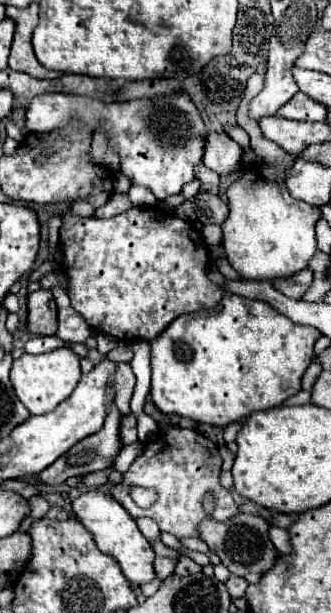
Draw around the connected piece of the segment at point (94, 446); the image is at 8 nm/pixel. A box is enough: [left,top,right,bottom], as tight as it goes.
[38,405,122,485]

